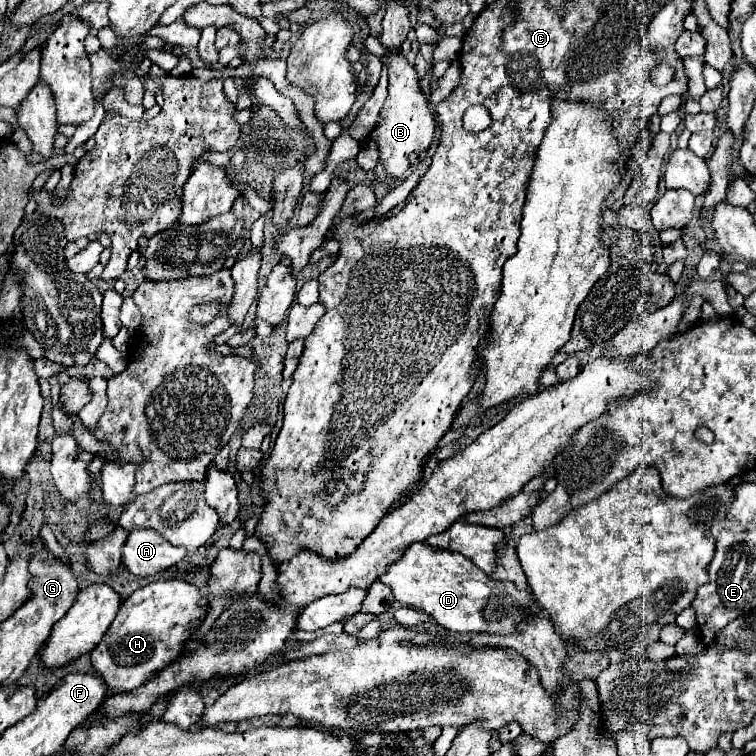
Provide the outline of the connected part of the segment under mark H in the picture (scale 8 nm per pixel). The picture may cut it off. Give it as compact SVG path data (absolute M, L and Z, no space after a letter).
M178 579L150 583L124 599L110 629L90 651L94 671L102 675L108 685L106 697L140 687L154 671L174 661L174 657L182 651L184 641L200 625L206 609L208 599L202 597L194 585Z

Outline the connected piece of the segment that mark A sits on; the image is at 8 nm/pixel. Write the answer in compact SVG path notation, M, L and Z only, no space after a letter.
M154 529L130 531L122 551L122 563L128 567L130 573L138 577L156 575L176 565L184 557L186 557L186 551L182 547L170 545Z

